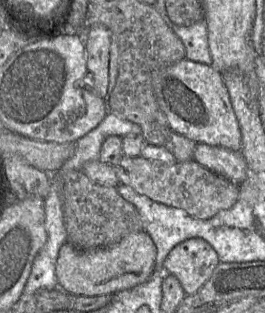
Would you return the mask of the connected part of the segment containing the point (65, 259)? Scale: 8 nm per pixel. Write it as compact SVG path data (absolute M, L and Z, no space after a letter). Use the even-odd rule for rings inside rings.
M133 232L118 243L92 250L79 250L66 241L55 266L58 286L75 296L113 295L146 282L155 270L157 249L145 232Z

